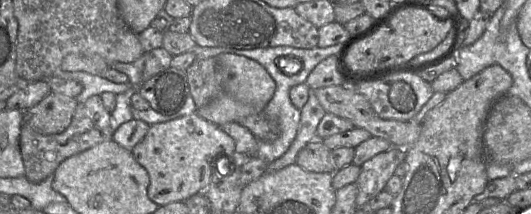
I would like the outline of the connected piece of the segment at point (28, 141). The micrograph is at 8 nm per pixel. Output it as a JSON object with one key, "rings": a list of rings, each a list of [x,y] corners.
{"rings":[[[93,95],[79,102],[71,124],[61,133],[43,135],[24,125],[20,135],[20,151],[25,167],[25,176],[33,183],[39,183],[54,174],[57,167],[67,158],[81,153],[99,143],[113,139],[111,114],[105,108],[101,95]]]}

